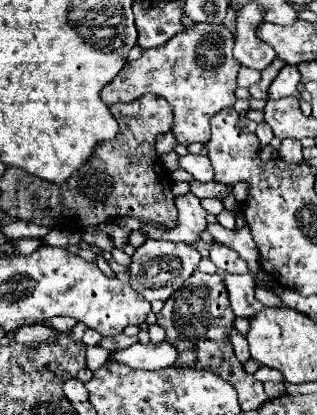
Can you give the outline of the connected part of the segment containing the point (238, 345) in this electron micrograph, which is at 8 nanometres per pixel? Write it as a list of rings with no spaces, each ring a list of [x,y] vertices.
[[[231,330],[229,340],[231,340],[231,344],[233,344],[233,352],[237,354],[237,358],[239,358],[241,362],[247,362],[247,360],[251,358],[251,354],[249,354],[249,344],[247,344],[245,336],[239,334],[237,330]]]

